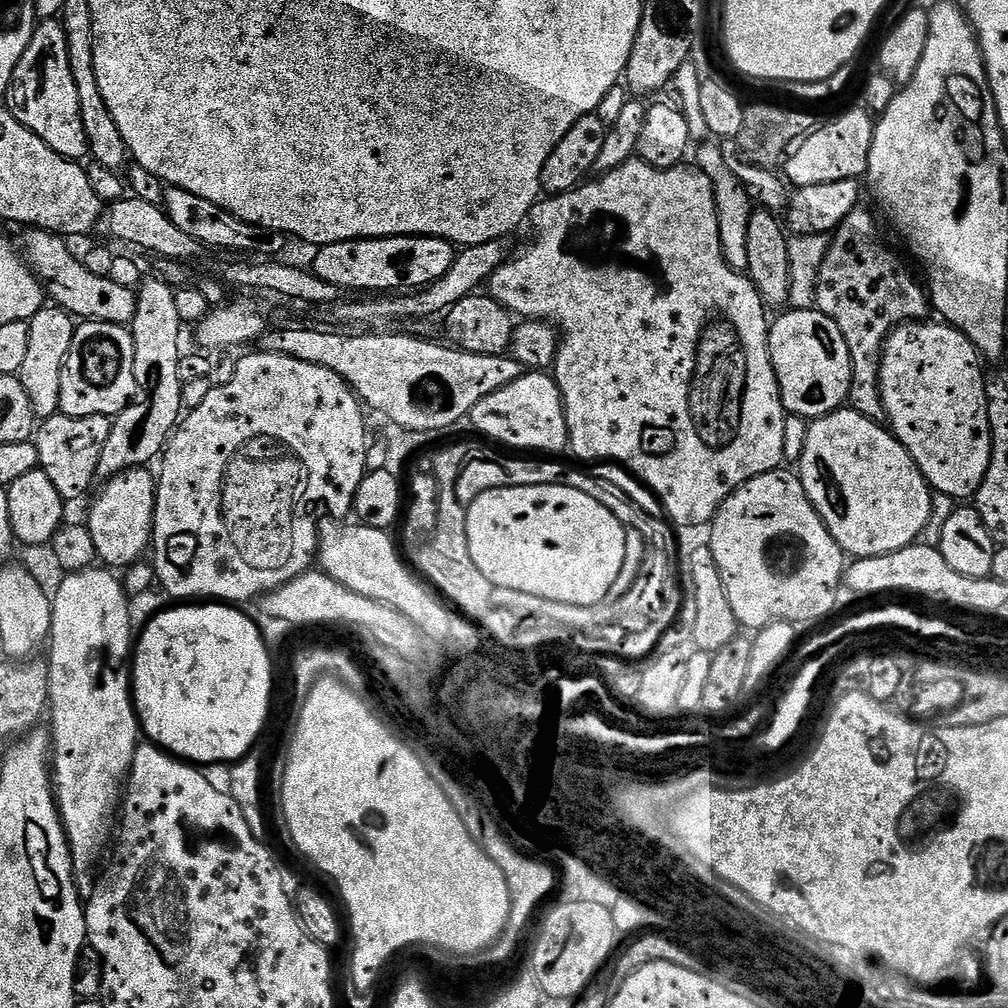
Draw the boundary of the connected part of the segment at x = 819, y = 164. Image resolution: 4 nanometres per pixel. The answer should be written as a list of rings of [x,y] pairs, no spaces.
[[[857,106],[841,114],[837,120],[821,123],[819,135],[813,136],[792,162],[783,167],[782,176],[793,189],[822,186],[822,182],[860,180],[867,173],[874,120],[863,107]]]

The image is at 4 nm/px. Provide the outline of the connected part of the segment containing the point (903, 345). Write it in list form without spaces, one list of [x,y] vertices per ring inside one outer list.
[[[909,322],[898,324],[888,334],[888,339],[880,353],[880,397],[884,403],[884,415],[890,425],[890,431],[897,440],[902,442],[902,446],[914,458],[914,462],[920,467],[920,472],[927,478],[929,485],[935,491],[944,495],[950,495],[956,502],[964,502],[967,498],[975,497],[976,491],[982,486],[982,478],[986,478],[986,470],[990,466],[990,454],[992,453],[992,435],[990,434],[990,418],[988,417],[988,407],[986,406],[986,379],[985,365],[982,357],[976,348],[962,334],[953,328],[952,325],[943,322],[928,324],[929,322]]]

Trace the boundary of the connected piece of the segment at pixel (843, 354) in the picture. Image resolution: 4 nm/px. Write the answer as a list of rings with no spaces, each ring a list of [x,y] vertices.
[[[815,307],[784,311],[788,312],[782,313],[777,320],[775,317],[768,330],[770,362],[778,378],[785,413],[802,416],[811,422],[836,412],[849,403],[852,394],[852,355],[846,346],[846,338],[842,338],[842,330],[838,330],[838,322],[834,322],[834,318],[822,314]]]

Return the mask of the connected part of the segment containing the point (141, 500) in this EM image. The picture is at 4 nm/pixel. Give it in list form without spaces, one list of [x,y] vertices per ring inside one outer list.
[[[147,467],[131,468],[107,481],[88,512],[86,527],[94,542],[94,550],[99,563],[109,569],[127,569],[143,557],[140,556],[143,552],[151,549],[157,477],[148,471]]]

